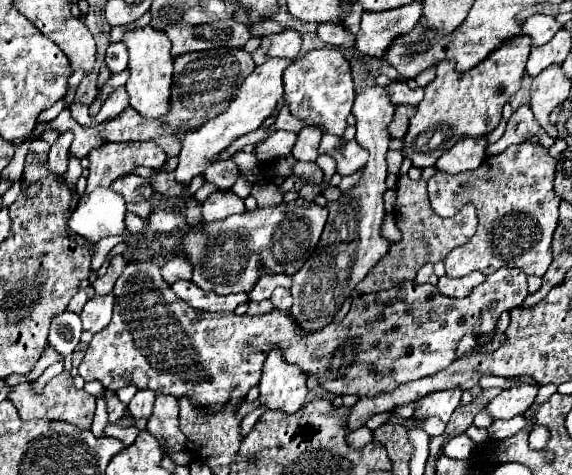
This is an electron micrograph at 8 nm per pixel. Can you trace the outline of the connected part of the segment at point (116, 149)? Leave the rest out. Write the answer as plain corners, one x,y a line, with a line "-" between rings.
105,142
89,152
89,176
83,196
89,196
95,188
107,188
111,180
131,174
135,166
161,168
165,164
165,152
155,142

